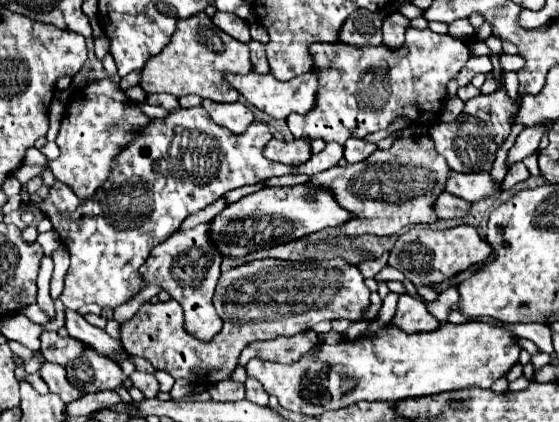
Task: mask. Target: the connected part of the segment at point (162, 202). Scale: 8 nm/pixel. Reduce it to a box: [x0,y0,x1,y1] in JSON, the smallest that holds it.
[39,107,343,311]

